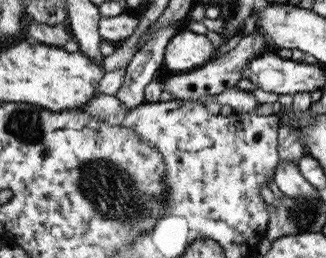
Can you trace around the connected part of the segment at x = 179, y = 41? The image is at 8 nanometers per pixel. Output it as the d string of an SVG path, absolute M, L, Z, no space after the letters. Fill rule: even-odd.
M183 28L166 45L163 66L173 74L184 73L204 66L212 54L214 48L206 35Z

